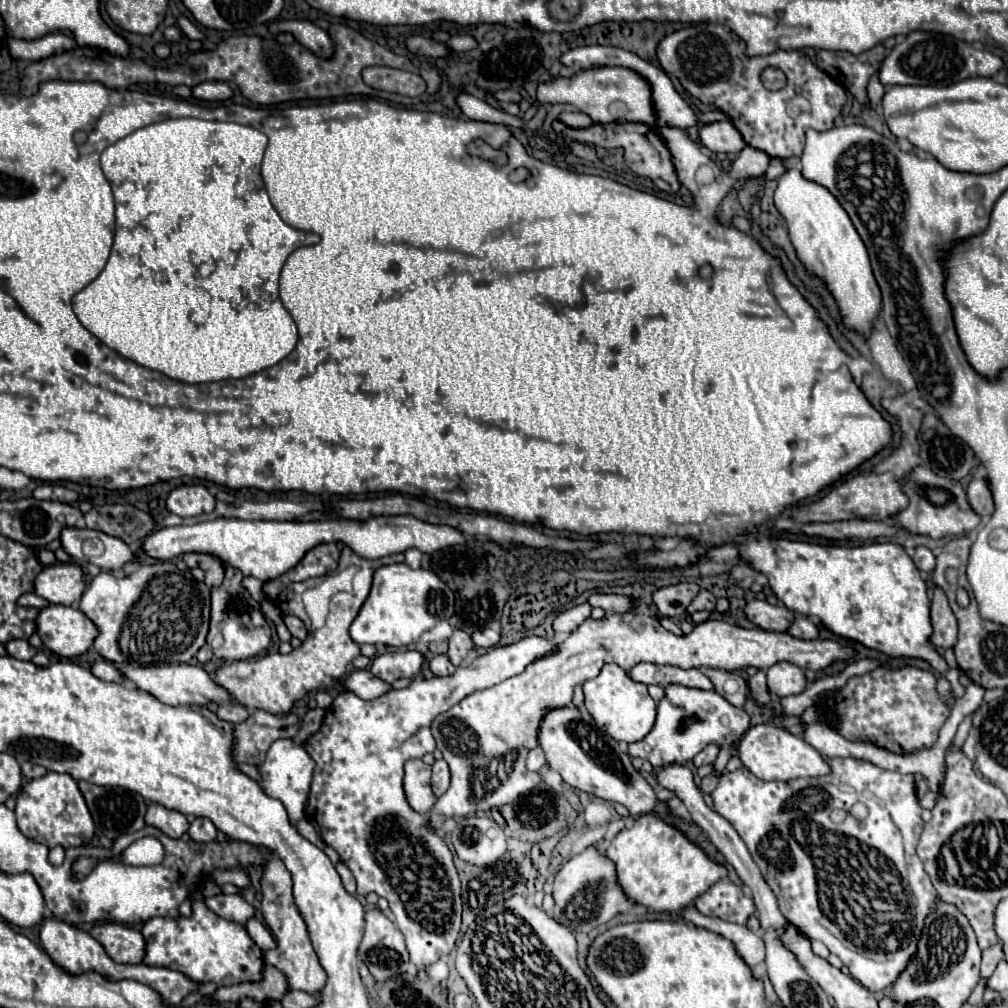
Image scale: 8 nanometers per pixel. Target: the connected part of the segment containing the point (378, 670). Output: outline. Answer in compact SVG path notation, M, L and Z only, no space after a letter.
M393 651L377 655L371 663L371 673L385 683L395 679L421 679L427 669L427 659L419 651Z

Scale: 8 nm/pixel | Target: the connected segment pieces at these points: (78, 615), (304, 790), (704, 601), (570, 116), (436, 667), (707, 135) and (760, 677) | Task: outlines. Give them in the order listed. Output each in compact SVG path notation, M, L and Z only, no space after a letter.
M47 605L37 615L37 635L53 653L77 657L93 645L97 627L75 607Z
M277 739L269 747L265 761L259 765L259 773L261 773L259 785L263 787L263 791L269 797L279 799L285 805L293 825L305 817L305 801L309 795L311 779L313 779L313 769L315 769L315 761L309 757L309 753L303 749L303 745L293 743L293 739Z
M699 591L699 595L689 605L689 613L695 611L715 611L715 597L709 591Z
M561 113L559 115L559 121L563 121L565 125L569 125L569 127L573 127L573 129L585 129L585 127L589 127L589 125L593 125L593 121L591 121L591 117L589 115L585 115L585 113Z
M445 653L441 655L433 655L431 663L429 663L429 669L433 675L439 675L439 677L445 677L445 675L451 675L455 671L453 663L449 661L449 657Z
M731 121L699 125L699 141L713 153L739 153L745 147L741 133L737 133Z
M757 671L757 673L749 679L749 691L751 691L751 697L753 697L759 705L769 705L771 693L769 693L769 689L767 689L765 673L763 673L763 671Z

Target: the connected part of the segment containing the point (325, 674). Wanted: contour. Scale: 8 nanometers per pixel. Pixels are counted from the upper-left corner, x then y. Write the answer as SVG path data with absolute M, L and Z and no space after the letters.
M365 595L337 599L329 611L327 623L317 631L309 631L299 649L293 649L289 655L269 653L261 659L255 657L247 661L233 661L229 667L225 665L215 673L215 681L221 683L247 709L263 709L273 715L289 713L293 703L303 699L309 691L335 687L337 681L347 673L347 665L361 653L359 645L349 637L349 625L359 613L363 601Z

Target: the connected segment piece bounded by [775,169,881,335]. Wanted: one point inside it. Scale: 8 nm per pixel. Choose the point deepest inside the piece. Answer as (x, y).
(824, 237)

